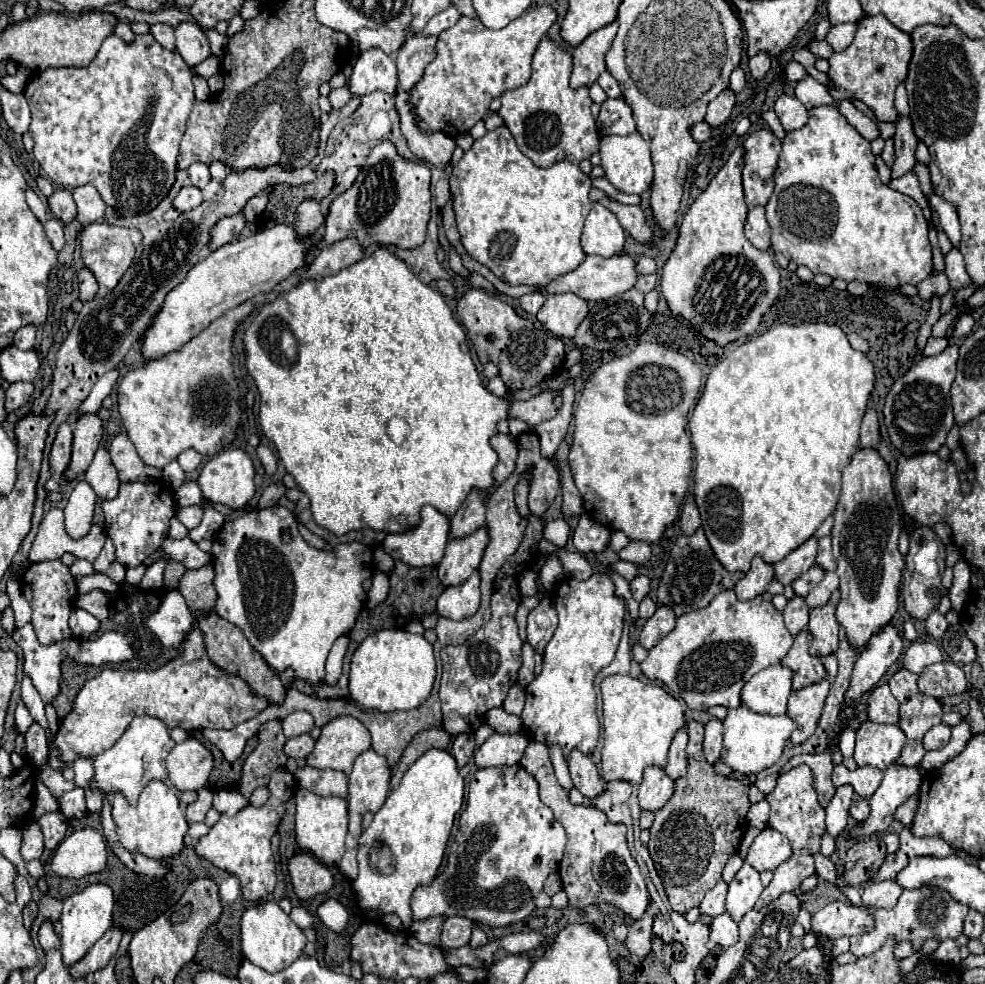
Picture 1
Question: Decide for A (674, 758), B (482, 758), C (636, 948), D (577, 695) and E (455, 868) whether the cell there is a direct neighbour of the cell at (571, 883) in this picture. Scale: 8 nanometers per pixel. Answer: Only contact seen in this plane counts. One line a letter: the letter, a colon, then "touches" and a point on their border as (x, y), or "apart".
A: apart
B: touches (524, 751)
C: touches (640, 917)
D: touches (540, 741)
E: touches (550, 810)

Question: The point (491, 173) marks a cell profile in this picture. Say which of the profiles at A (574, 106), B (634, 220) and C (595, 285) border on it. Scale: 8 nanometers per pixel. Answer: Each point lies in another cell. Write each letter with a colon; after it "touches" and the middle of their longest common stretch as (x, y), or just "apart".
A: touches (530, 158)
B: touches (589, 195)
C: touches (562, 274)

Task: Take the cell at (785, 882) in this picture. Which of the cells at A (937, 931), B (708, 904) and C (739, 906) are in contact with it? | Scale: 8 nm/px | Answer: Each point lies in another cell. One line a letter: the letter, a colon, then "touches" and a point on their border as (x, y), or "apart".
A: apart
B: apart
C: touches (758, 897)

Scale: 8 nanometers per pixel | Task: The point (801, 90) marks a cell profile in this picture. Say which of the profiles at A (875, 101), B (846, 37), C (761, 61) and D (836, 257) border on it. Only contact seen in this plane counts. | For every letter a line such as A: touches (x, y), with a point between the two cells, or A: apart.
A: touches (832, 95)
B: apart
C: apart
D: touches (823, 106)

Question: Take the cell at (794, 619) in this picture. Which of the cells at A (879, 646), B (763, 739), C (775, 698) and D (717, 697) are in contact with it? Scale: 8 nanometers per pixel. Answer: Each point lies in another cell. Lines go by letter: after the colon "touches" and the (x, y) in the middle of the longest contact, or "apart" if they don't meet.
A: apart
B: apart
C: apart
D: touches (785, 626)

